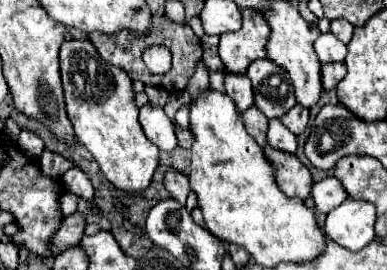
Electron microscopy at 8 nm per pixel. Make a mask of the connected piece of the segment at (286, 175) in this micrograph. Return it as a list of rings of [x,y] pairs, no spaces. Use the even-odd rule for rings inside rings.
[[[264,146],[264,154],[276,166],[276,184],[284,194],[300,200],[312,196],[312,174],[294,154],[286,154],[270,146]]]

